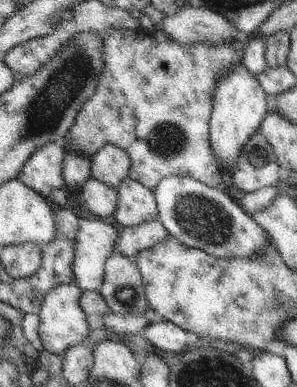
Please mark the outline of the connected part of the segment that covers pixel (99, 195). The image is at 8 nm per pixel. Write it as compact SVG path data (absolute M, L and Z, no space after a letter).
M91 177L78 193L79 210L90 211L102 220L111 220L117 206L117 188Z

